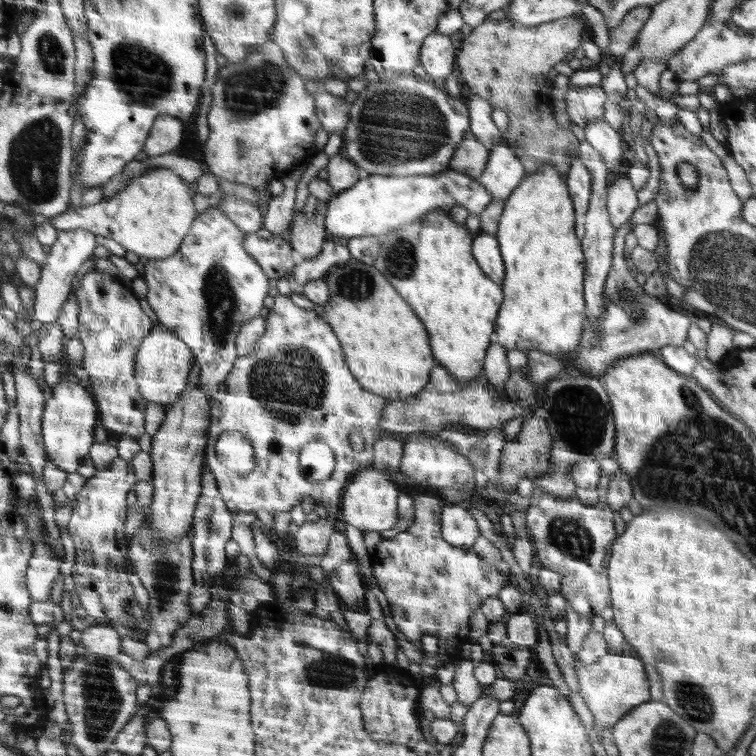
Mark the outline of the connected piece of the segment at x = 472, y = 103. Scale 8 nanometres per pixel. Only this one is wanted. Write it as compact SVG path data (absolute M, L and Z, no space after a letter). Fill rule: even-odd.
M470 93L467 98L462 99L470 112L470 132L490 149L501 142L503 135L495 126L491 114L493 108L480 96Z

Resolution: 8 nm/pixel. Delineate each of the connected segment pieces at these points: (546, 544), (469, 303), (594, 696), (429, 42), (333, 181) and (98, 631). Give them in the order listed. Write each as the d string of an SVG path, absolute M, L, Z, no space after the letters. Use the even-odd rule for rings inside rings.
M534 484L533 494L530 498L525 498L530 502L526 508L526 527L529 537L533 543L535 560L540 568L548 568L560 576L559 594L566 599L568 608L575 614L592 619L598 616L604 608L610 606L610 590L608 590L608 580L604 572L604 560L608 556L608 548L614 545L616 538L616 526L612 522L612 510L608 508L608 503L604 499L593 505L580 502L576 496L570 496L565 500L558 500L560 496L554 496L546 492L539 485Z
M432 210L432 212L428 212L423 218L418 218L416 222L392 230L390 233L382 236L380 241L380 252L373 265L380 271L380 274L388 274L388 276L384 276L384 278L388 278L388 282L392 282L392 286L396 286L396 290L400 290L400 295L404 296L404 299L408 300L408 302L412 302L412 310L416 310L416 314L420 314L420 320L424 322L424 326L428 326L428 336L430 336L431 349L435 352L436 362L440 362L440 366L446 368L448 374L452 374L456 382L460 382L462 386L466 386L472 378L477 378L478 374L484 373L484 358L491 348L495 334L494 322L499 316L500 304L502 304L504 298L503 287L493 279L488 278L488 275L484 274L479 263L476 262L474 252L472 251L474 238L472 238L465 224L456 224L456 222L448 216L448 210Z
M574 653L574 664L580 684L580 696L584 696L586 705L594 716L594 730L600 738L600 729L602 727L614 727L620 717L624 717L628 711L636 708L638 705L650 701L650 688L648 678L645 672L644 662L640 658L625 654L608 653L598 658L591 666L583 666L578 662L578 654Z
M435 31L424 40L420 65L436 87L445 88L444 78L454 66L454 52L456 48L452 46L448 34Z
M343 153L329 157L326 170L328 178L325 181L332 186L333 196L354 186L365 175L354 162L346 159Z
M95 624L82 632L82 642L87 650L115 658L124 651L123 636L114 628L106 624Z

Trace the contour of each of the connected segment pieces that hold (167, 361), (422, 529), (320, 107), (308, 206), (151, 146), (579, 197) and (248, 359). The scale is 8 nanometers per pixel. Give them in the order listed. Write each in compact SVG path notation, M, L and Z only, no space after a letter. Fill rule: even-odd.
M155 325L155 329L144 340L138 358L136 379L140 383L140 391L149 402L168 406L179 400L179 395L188 386L188 376L194 364L194 352L179 336L170 329Z
M416 496L413 498L413 503L414 523L396 534L394 538L383 538L382 542L375 547L372 556L373 574L380 590L386 595L397 628L406 636L406 640L420 651L423 662L438 669L448 662L463 660L462 645L471 642L466 637L470 635L469 619L472 610L480 609L486 598L497 597L498 591L504 585L512 584L514 581L510 574L500 572L496 565L485 564L472 548L454 547L446 542L440 526L436 526L436 508L444 508L444 502L440 500L440 496L436 498ZM424 636L434 636L438 640L438 650L433 655L427 654L422 648Z
M323 89L314 94L316 118L319 119L321 128L328 133L341 135L348 123L349 106L344 98L333 96Z
M308 196L302 210L294 210L290 225L290 238L293 252L300 260L318 255L326 240L324 228L328 204Z
M162 114L156 121L151 138L145 148L149 157L157 157L169 153L182 143L184 124L182 120L172 117L170 114Z
M580 157L572 161L571 169L566 177L566 186L570 192L571 202L575 208L576 234L580 234L580 240L584 236L584 217L588 210L591 198L592 175L586 169Z
M278 294L271 299L266 316L266 332L259 339L258 345L246 356L238 356L235 368L231 370L226 381L220 386L219 394L211 397L210 428L207 434L205 449L206 465L210 467L218 492L225 502L226 508L234 515L239 512L290 512L294 506L302 504L304 496L310 496L317 507L328 513L340 510L342 490L352 478L350 472L362 472L372 466L372 446L378 441L380 434L379 418L383 416L387 406L387 398L372 394L354 378L346 364L346 356L342 356L339 338L334 336L328 321L314 314L312 309L296 306L288 295ZM241 432L250 440L254 448L256 466L247 475L231 471L216 459L215 444L221 434ZM356 432L364 438L364 448L360 451L350 446L350 434ZM310 440L325 441L334 451L336 464L328 480L310 480L312 478L298 464L298 454L304 444Z

